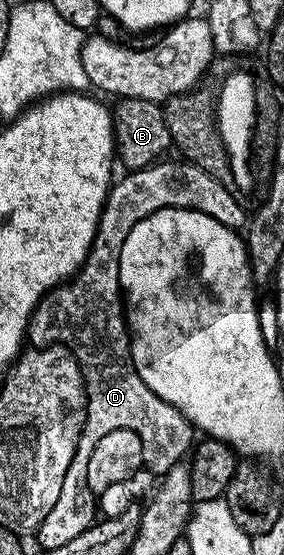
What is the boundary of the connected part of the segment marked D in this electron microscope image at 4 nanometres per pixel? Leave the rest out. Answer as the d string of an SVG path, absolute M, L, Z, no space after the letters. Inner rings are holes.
M167 162L132 170L110 186L97 234L81 269L68 283L46 293L29 319L27 333L32 340L33 337L37 340L34 342L49 347L49 337L61 337L61 343L69 341L68 352L75 355L85 380L85 426L79 429L77 465L72 465L73 477L69 477L69 489L65 489L65 493L77 493L77 489L81 489L81 477L87 477L85 457L91 457L89 449L95 451L93 441L99 443L99 439L110 431L135 431L143 443L144 468L156 475L163 475L171 471L171 467L182 464L195 441L195 430L189 420L174 405L159 399L133 369L131 338L123 312L119 256L132 227L139 219L149 217L157 210L199 210L238 231L246 226L249 217L241 207L242 202L229 193L224 182L188 162Z

